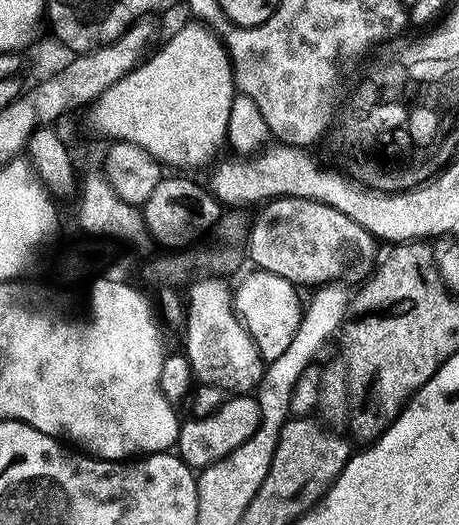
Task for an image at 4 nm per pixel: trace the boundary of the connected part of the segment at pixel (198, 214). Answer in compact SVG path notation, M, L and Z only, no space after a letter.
M174 173L171 177L164 177L160 185L148 201L142 204L140 210L146 219L150 230L151 240L155 244L163 243L166 249L185 249L198 242L206 232L216 225L222 216L223 204L219 203L205 186L197 187L190 179L181 179L181 174Z

